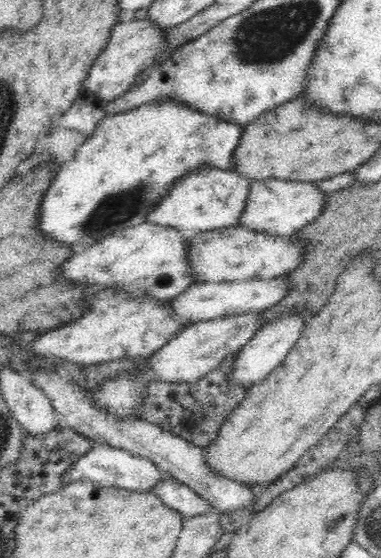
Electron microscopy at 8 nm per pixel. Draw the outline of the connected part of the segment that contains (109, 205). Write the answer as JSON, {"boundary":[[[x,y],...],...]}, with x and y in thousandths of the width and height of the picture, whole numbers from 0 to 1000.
{"boundary":[[[430,179],[394,183],[352,197],[278,206],[252,233],[231,242],[194,280],[152,297],[131,337],[105,369],[100,409],[142,434],[173,441],[241,441],[299,414],[381,398],[386,384],[415,367],[430,348],[475,315],[504,303],[556,296],[572,303],[612,305],[612,272],[635,247],[638,224],[593,219],[570,208],[535,204],[483,183]]]}

